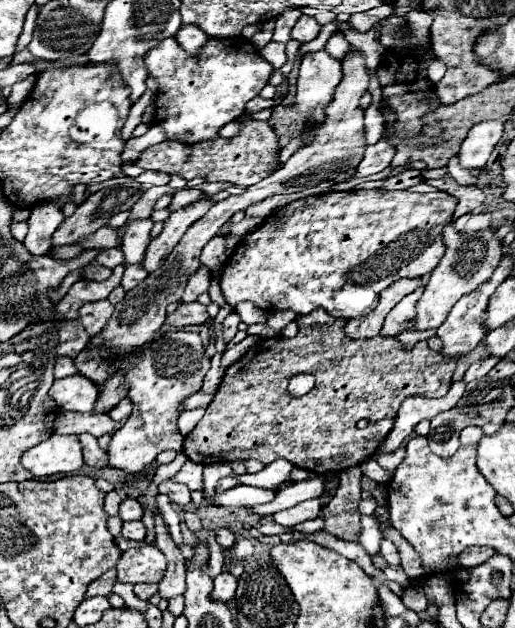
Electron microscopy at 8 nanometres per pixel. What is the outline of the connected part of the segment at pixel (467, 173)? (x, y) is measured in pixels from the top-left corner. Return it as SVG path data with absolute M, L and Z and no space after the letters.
M453 155L453 157L449 159L447 171L449 171L449 175L451 175L457 183L477 183L477 173L479 173L479 171L477 171L475 167L471 167L471 169L461 167L457 155Z

